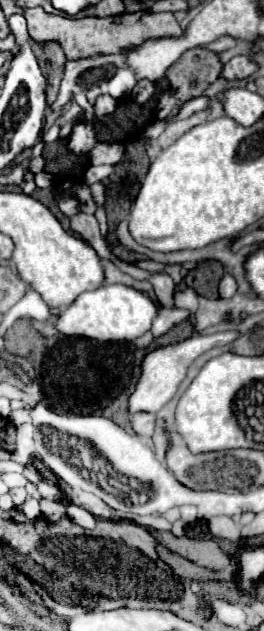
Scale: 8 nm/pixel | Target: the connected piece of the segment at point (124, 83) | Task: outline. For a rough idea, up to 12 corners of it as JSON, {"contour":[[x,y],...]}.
{"contour":[[116,69],[106,83],[114,99],[128,95],[136,85],[132,69]]}

